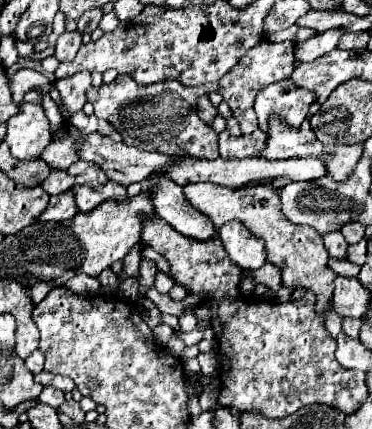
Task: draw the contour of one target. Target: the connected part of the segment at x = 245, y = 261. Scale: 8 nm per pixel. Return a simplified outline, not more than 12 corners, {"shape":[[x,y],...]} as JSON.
{"shape":[[238,220],[218,228],[230,260],[258,270],[264,242]]}

